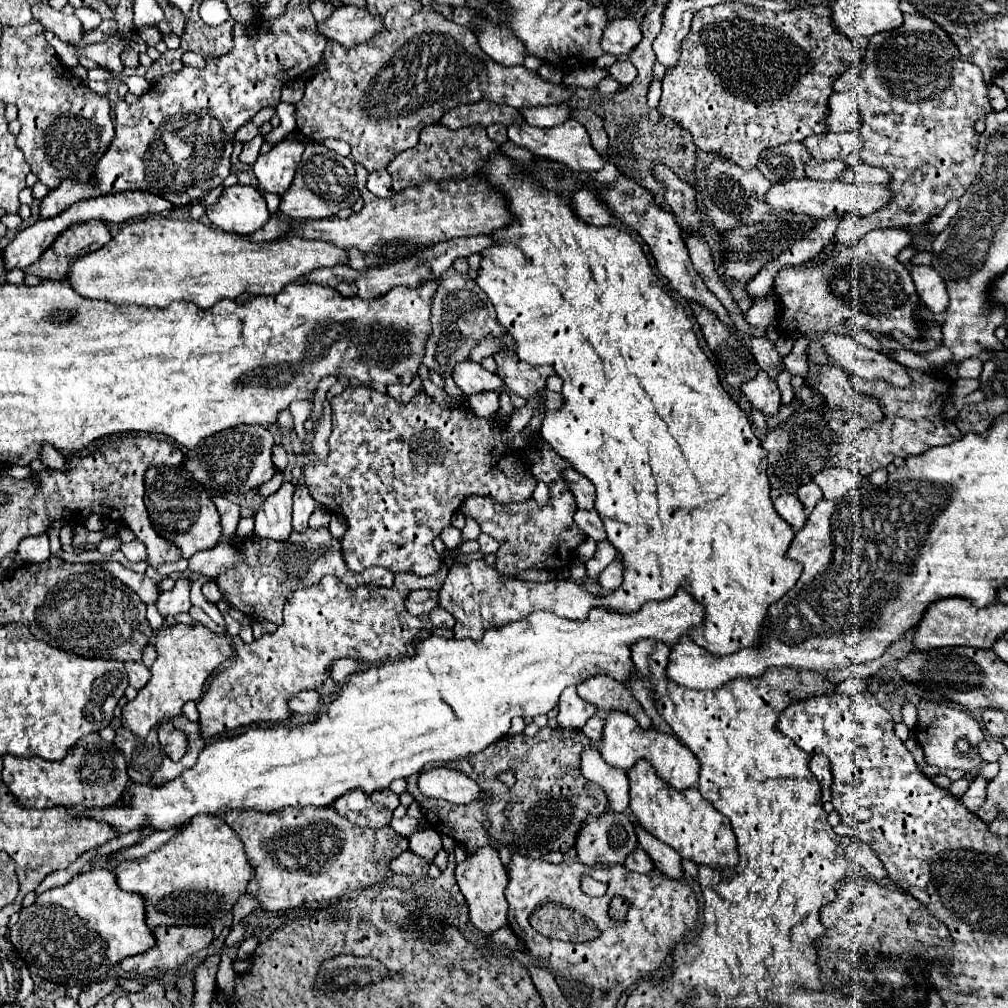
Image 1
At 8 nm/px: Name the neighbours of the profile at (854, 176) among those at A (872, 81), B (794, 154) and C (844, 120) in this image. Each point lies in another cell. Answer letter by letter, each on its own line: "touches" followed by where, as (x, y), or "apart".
A: touches (880, 168)
B: apart
C: apart

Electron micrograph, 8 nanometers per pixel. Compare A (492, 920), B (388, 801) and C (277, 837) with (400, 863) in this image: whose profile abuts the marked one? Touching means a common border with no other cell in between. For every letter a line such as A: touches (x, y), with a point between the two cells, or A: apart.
A: apart
B: apart
C: touches (395, 858)

